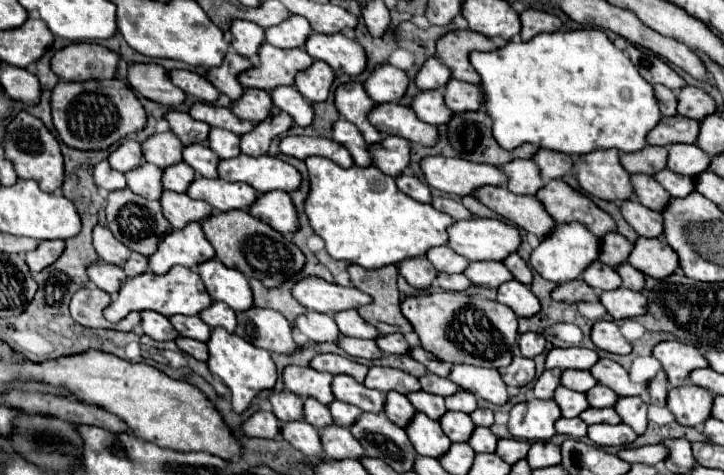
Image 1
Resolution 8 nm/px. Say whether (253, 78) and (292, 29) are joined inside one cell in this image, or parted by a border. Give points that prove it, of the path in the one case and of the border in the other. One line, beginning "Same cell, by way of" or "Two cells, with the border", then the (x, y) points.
Two cells, with the border (265, 42), (270, 43), (270, 45), (273, 45), (274, 47), (279, 47), (282, 49), (303, 47)

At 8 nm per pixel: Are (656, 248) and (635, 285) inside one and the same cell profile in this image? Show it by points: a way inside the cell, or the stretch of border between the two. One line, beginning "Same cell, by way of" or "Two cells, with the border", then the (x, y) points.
Two cells, with the border (627, 262), (630, 263), (632, 267), (638, 269), (638, 271), (641, 271), (645, 276)

